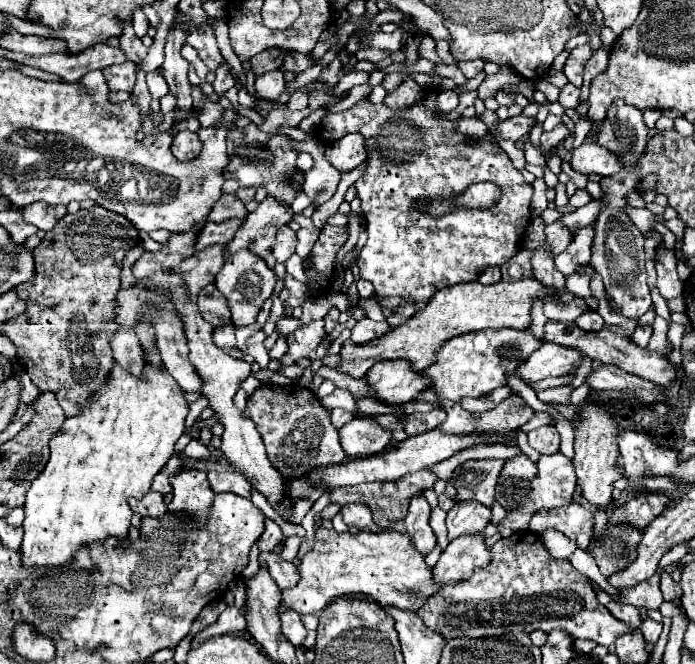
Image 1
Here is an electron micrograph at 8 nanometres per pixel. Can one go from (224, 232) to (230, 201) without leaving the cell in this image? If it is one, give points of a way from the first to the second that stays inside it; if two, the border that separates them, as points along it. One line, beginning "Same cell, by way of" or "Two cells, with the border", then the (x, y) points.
Two cells, with the border (207, 220), (210, 220), (214, 223), (223, 223), (233, 218), (244, 218), (245, 216), (247, 216)

